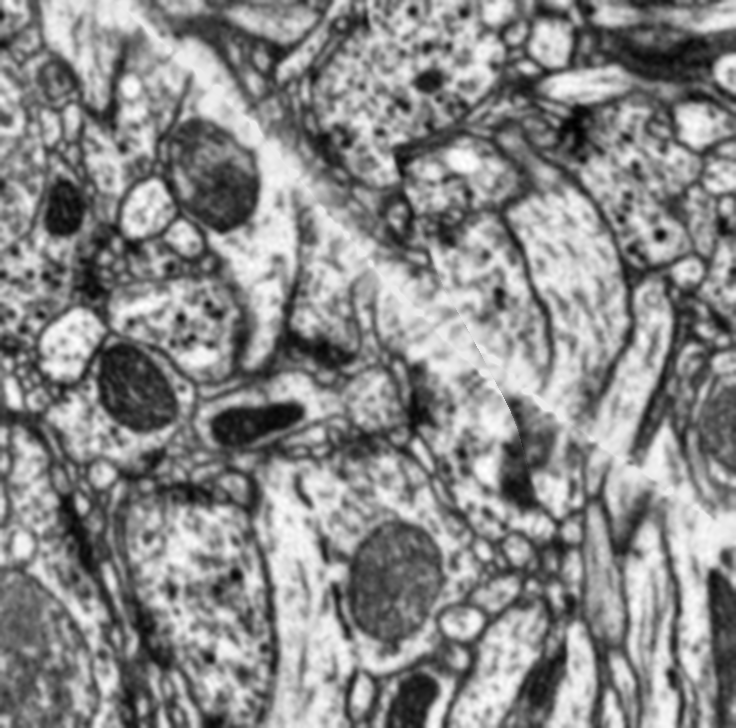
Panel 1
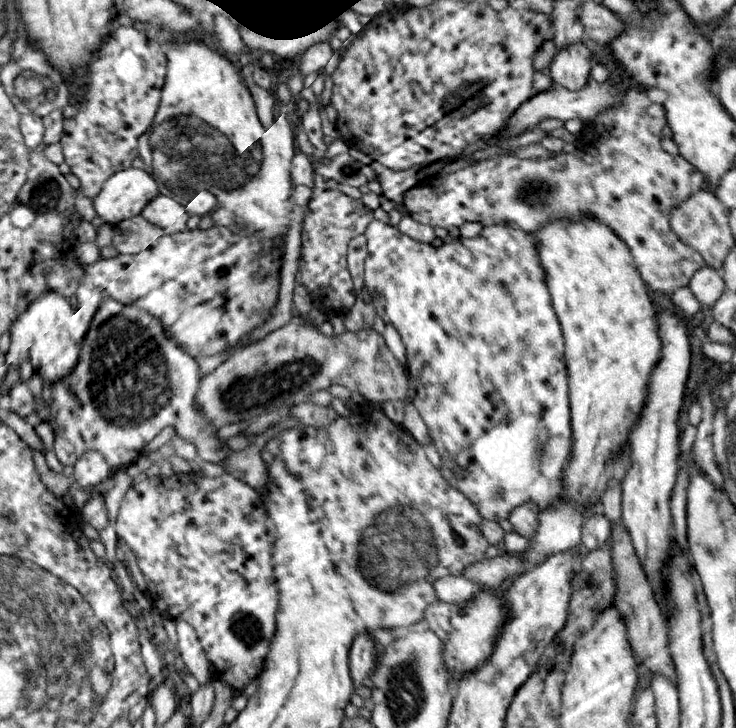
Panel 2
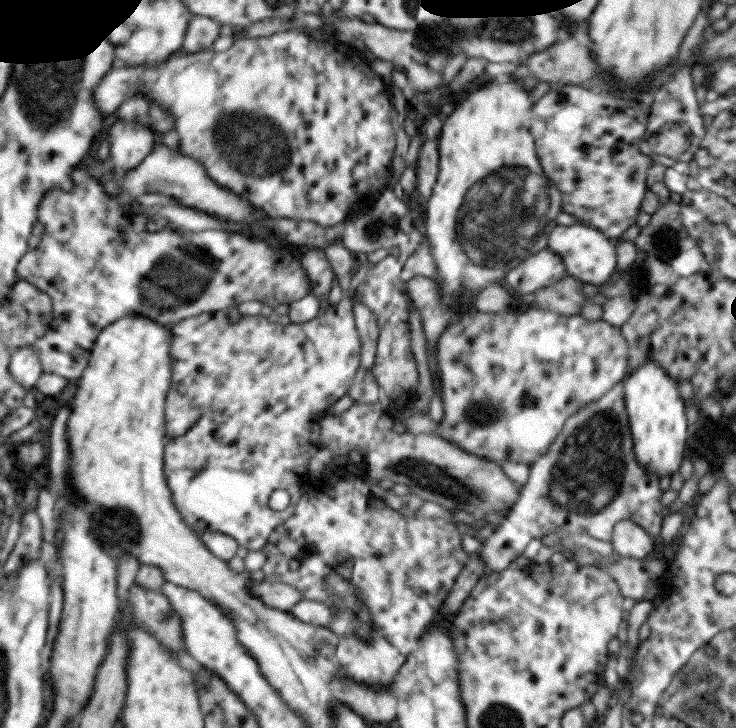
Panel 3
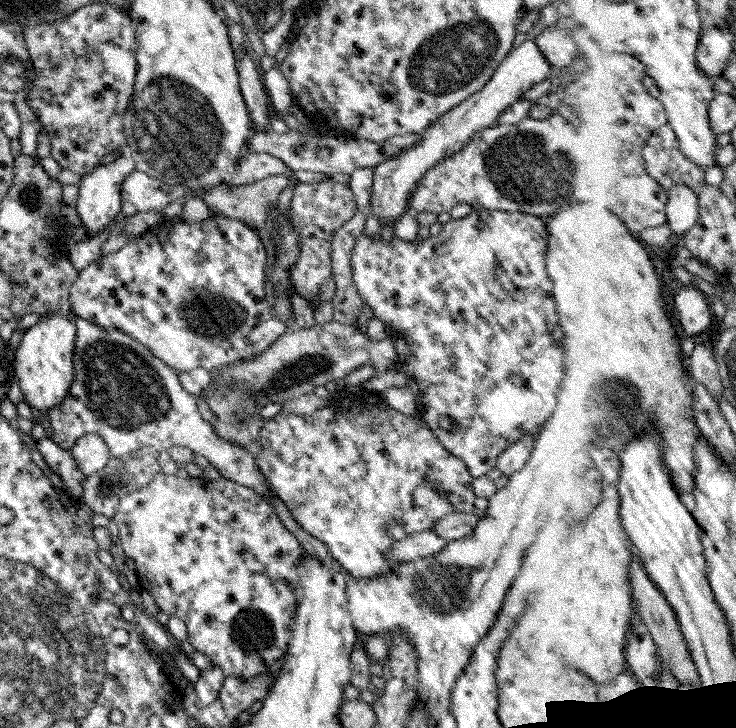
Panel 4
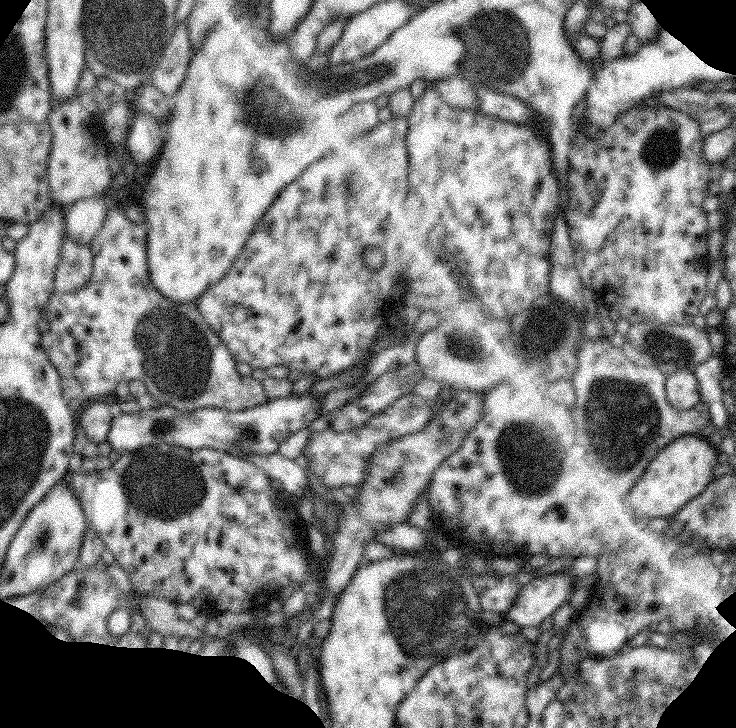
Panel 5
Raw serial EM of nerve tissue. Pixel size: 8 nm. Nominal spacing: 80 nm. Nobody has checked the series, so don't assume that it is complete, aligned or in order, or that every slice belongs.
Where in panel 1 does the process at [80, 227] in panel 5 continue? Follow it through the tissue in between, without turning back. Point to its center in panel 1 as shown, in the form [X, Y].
[689, 272]

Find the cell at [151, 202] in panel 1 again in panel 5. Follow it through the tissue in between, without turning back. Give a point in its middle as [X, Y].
[538, 599]

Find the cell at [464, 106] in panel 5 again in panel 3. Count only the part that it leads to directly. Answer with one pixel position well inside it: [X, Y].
[280, 596]

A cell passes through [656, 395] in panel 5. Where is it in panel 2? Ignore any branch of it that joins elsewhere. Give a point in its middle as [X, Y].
[126, 389]

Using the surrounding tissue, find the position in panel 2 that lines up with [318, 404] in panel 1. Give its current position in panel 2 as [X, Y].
[318, 365]

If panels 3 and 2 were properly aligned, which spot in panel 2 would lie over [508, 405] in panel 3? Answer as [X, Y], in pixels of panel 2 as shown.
[221, 301]

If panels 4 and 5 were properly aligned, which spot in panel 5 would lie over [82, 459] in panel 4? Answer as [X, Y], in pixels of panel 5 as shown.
[696, 387]

